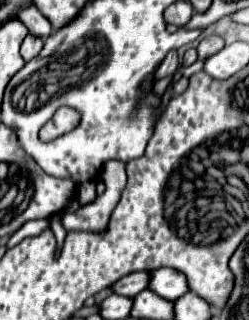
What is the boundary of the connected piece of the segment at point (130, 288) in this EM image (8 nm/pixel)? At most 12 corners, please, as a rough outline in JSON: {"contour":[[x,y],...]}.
{"contour":[[130,273],[110,289],[134,297],[146,289],[148,273]]}

